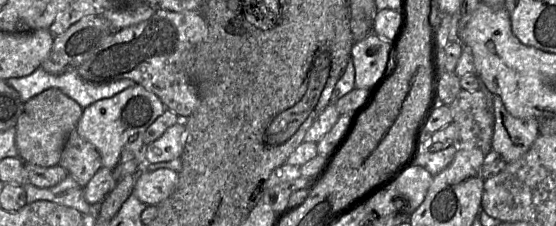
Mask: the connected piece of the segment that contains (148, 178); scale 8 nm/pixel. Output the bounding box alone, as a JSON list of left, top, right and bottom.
[133,168,179,206]

